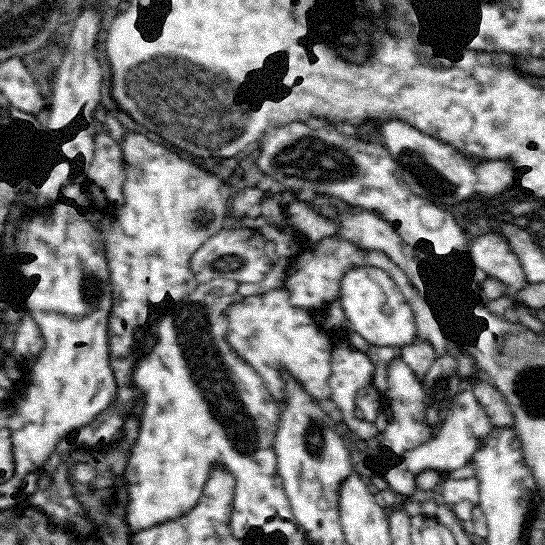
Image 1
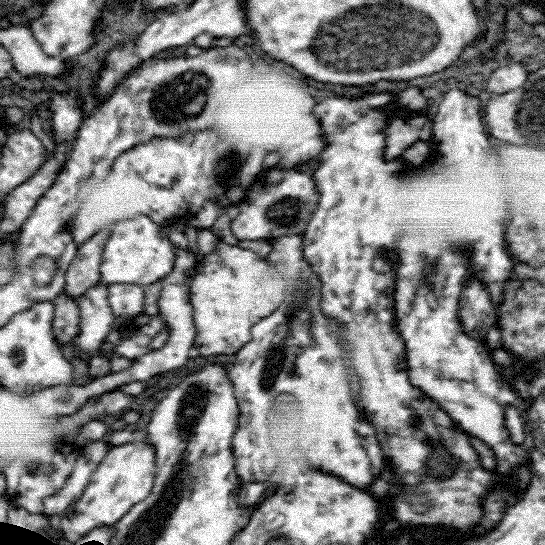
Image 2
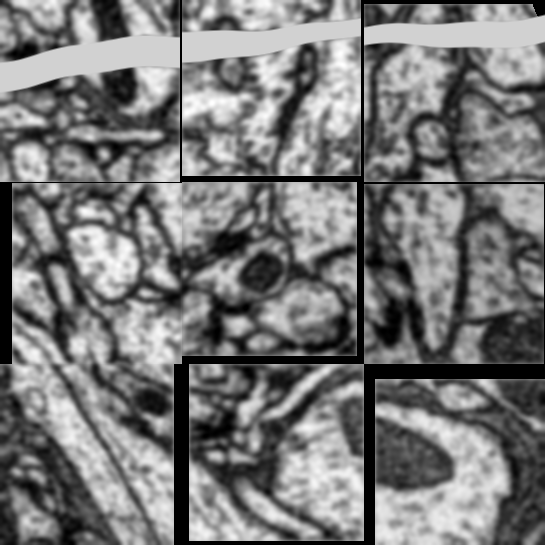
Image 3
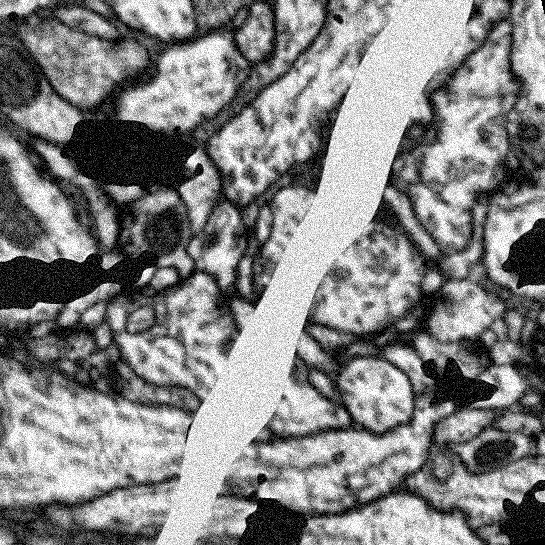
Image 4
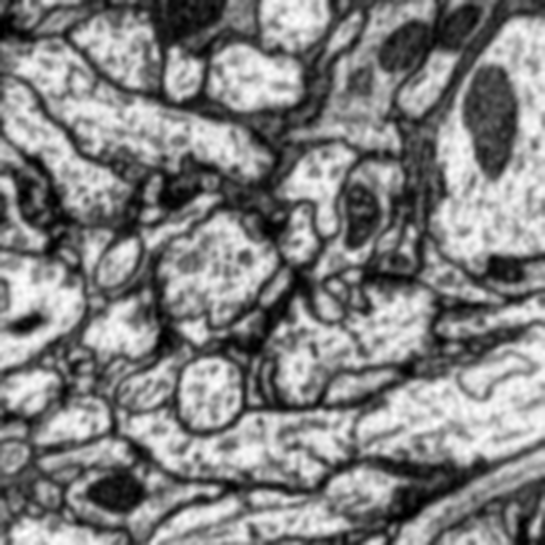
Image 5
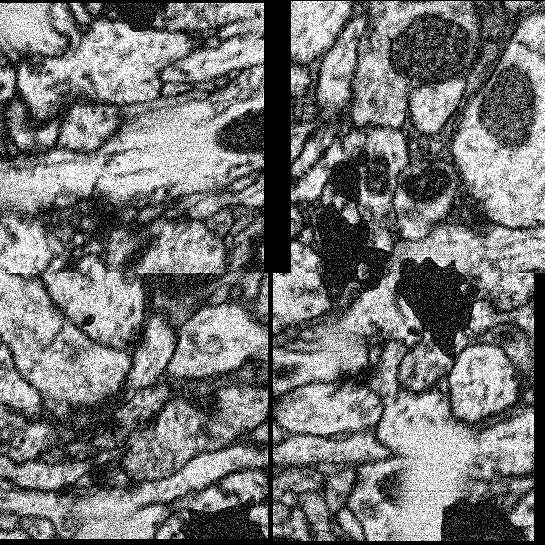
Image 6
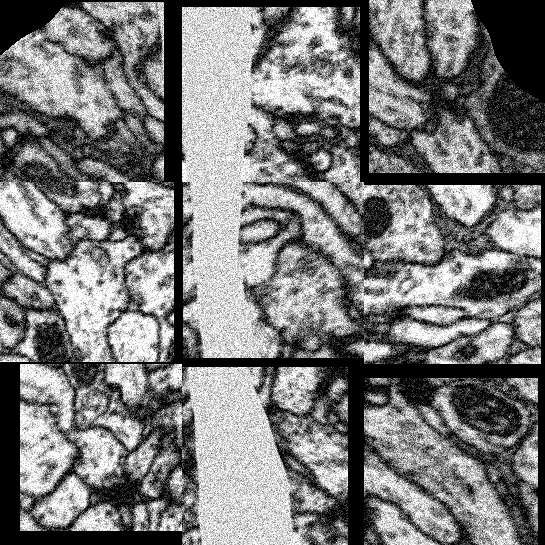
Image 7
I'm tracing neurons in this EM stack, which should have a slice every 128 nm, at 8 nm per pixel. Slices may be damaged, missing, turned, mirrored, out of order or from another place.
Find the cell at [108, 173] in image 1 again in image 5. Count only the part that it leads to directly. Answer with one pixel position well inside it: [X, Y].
[317, 178]

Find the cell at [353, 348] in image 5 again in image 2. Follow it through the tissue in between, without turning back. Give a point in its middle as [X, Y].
[157, 182]

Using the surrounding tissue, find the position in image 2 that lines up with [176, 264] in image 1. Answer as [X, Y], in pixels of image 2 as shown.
[326, 207]

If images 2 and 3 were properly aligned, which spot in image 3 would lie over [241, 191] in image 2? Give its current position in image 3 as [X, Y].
[207, 308]

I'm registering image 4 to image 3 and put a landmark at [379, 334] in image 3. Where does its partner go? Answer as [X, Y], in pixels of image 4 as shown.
[127, 198]

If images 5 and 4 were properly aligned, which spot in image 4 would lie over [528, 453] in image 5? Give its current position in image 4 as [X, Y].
[72, 515]

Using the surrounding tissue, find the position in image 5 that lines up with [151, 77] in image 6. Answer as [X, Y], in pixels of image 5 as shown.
[425, 337]

